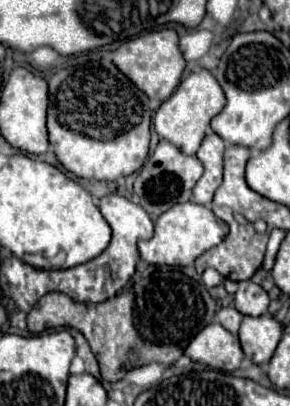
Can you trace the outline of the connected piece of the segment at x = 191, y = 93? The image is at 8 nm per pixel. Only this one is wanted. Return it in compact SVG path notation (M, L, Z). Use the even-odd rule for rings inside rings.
M199 69L189 77L185 77L179 83L177 91L167 101L161 103L161 107L153 117L153 127L161 139L177 145L177 149L181 149L185 155L195 155L205 137L205 129L209 127L209 121L223 107L225 107L225 93L219 87L217 79L207 69Z

